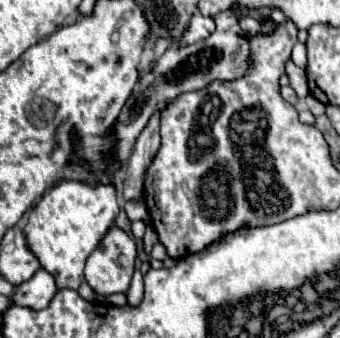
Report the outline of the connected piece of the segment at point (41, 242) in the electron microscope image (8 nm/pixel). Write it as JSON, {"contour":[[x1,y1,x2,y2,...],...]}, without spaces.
{"contour":[[65,180,33,206,23,232,27,236,27,246,39,258,41,266,55,276,57,288,77,290,85,280,83,268,89,254,99,246,103,236,115,224,117,214,119,204,113,184]]}

